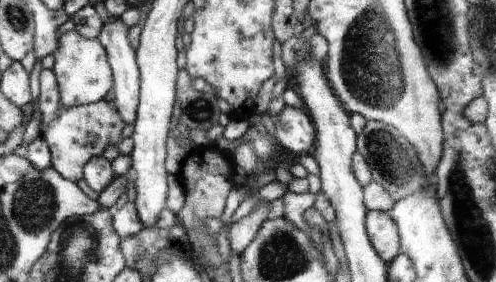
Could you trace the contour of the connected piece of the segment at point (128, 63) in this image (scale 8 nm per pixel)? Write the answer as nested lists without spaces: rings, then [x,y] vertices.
[[[118,16],[111,17],[116,17],[116,20],[114,22],[105,23],[103,31],[100,33],[100,36],[96,40],[104,46],[105,50],[107,50],[108,60],[109,62],[111,62],[113,78],[112,89],[115,93],[113,94],[115,98],[113,98],[112,104],[114,105],[114,108],[116,109],[117,115],[120,117],[120,120],[125,125],[134,124],[140,98],[140,73],[138,72],[138,65],[136,64],[136,50],[132,48],[127,38],[127,31],[129,27],[127,27]]]

